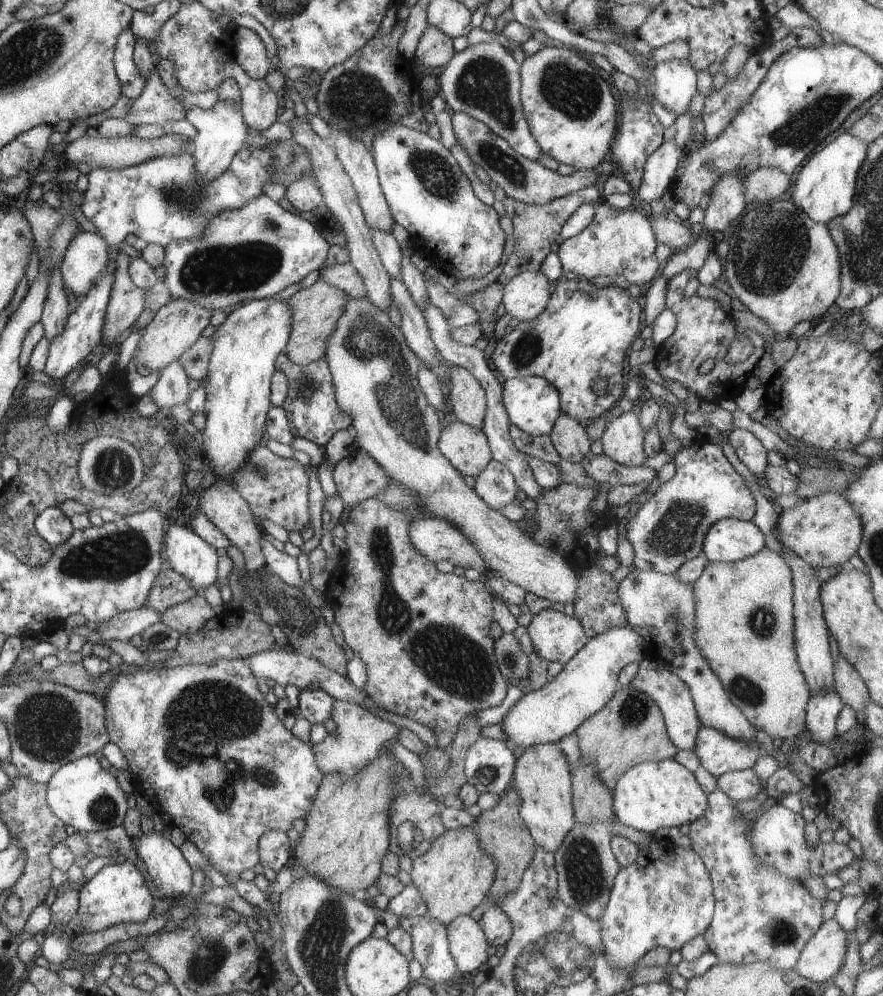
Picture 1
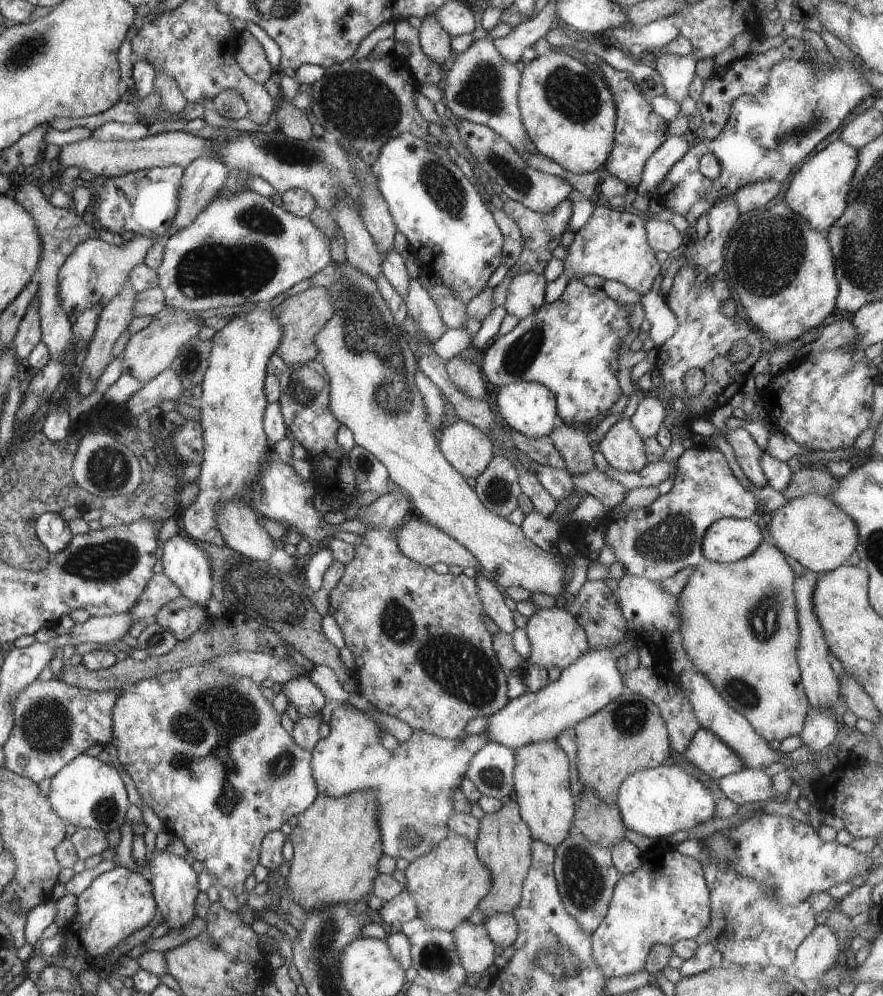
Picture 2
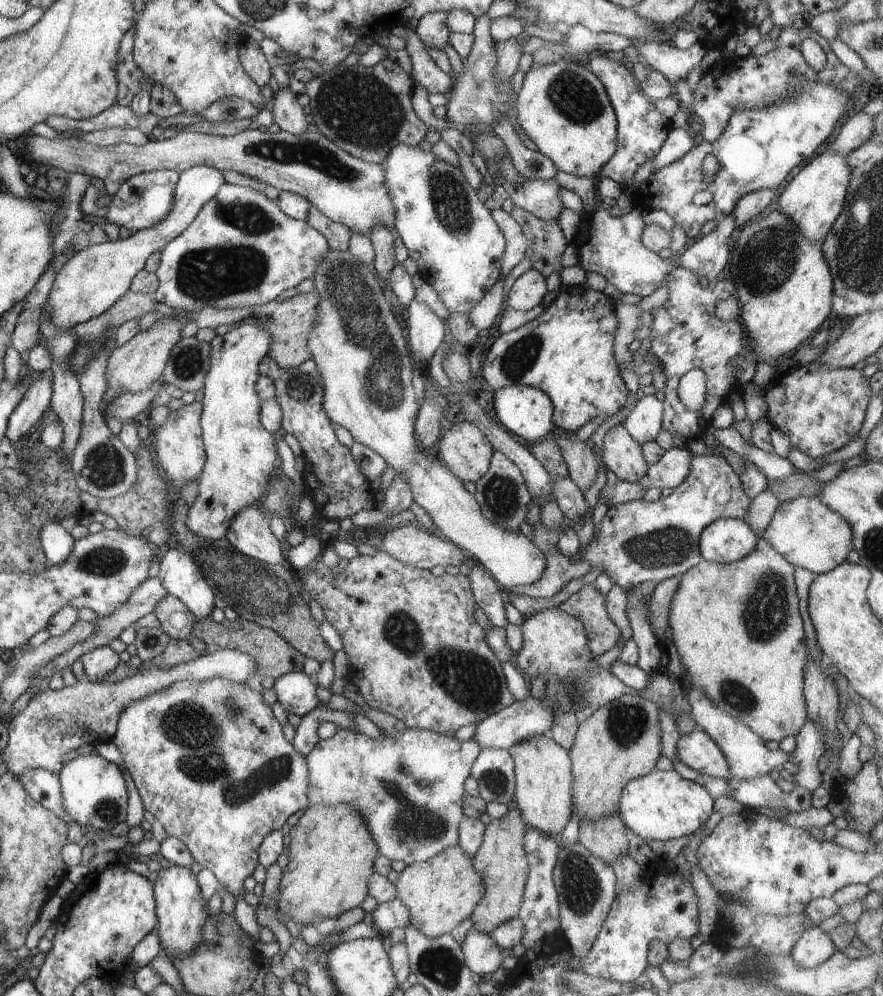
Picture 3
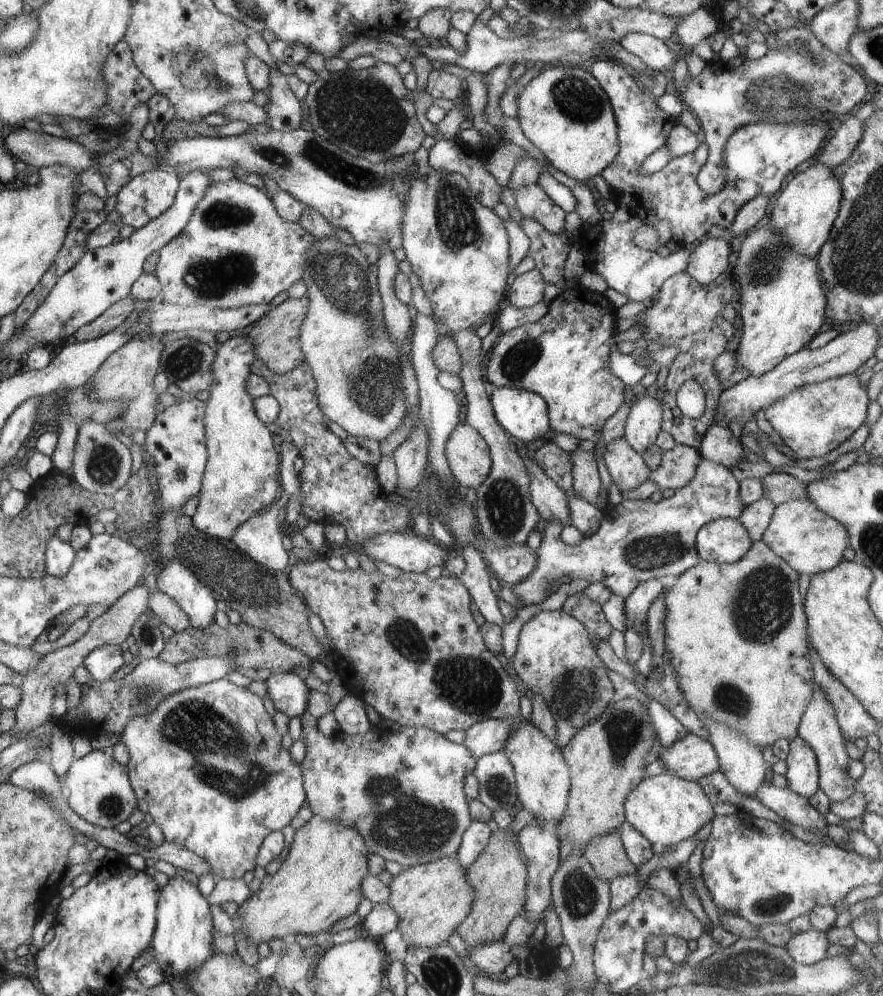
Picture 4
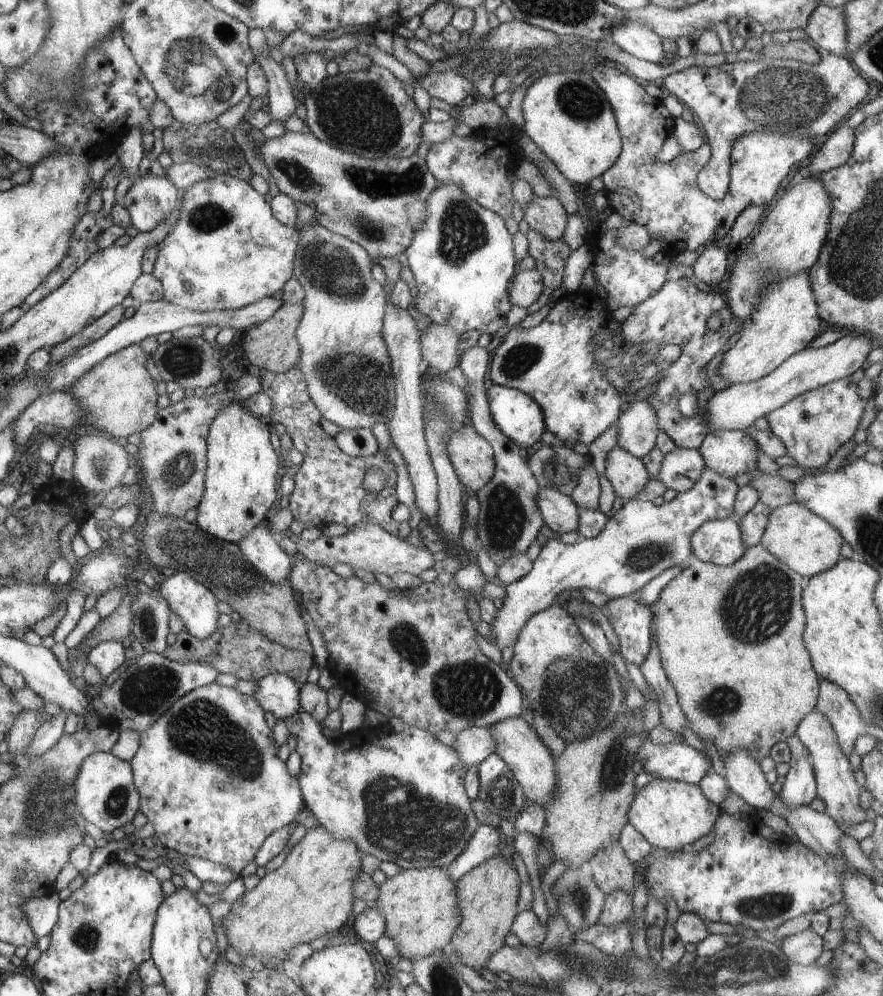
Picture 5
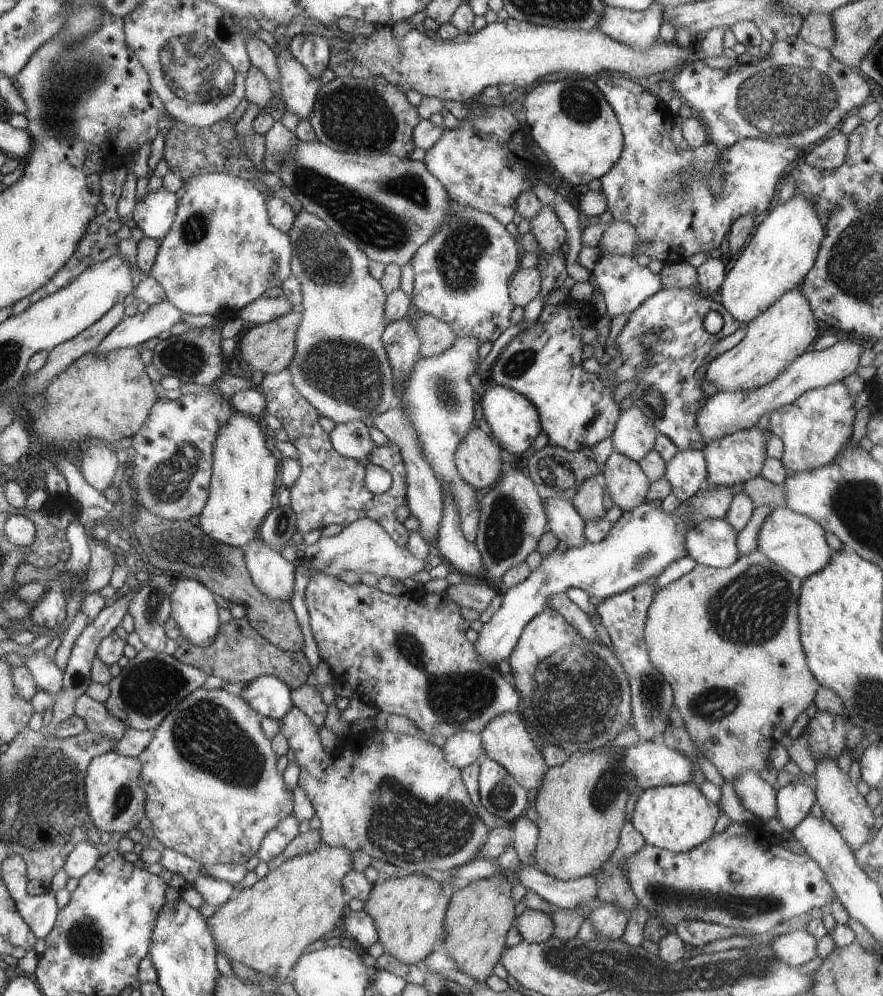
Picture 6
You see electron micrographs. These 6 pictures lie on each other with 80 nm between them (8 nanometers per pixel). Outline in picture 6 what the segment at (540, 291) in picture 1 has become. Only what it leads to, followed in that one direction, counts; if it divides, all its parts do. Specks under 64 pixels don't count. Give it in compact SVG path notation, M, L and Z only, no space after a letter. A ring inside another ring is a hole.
M520 267L509 282L509 297L516 307L524 308L529 302L540 296L541 276L537 268Z

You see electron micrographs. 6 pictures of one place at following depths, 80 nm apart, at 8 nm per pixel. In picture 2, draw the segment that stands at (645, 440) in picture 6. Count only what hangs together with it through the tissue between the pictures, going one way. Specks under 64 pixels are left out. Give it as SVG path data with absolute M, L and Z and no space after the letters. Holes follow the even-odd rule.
M646 396L640 401L634 416L630 418L632 426L636 428L636 432L642 436L642 439L655 437L658 430L662 428L667 412L666 404L660 402L657 397Z

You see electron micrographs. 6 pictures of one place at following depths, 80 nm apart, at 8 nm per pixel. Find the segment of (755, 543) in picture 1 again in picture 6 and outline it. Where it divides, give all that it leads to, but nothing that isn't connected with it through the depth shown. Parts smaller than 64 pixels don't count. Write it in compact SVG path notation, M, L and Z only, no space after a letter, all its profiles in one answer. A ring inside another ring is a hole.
M704 519L687 530L685 552L698 565L717 569L730 566L740 557L737 534L726 519Z

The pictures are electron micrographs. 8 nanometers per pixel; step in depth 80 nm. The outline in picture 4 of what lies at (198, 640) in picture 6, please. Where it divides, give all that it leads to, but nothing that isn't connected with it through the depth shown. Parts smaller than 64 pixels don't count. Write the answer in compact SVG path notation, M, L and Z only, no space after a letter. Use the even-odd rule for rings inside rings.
M167 560L157 578L157 590L172 598L188 616L194 628L208 628L214 622L216 600L211 589L196 577L190 567L178 560Z

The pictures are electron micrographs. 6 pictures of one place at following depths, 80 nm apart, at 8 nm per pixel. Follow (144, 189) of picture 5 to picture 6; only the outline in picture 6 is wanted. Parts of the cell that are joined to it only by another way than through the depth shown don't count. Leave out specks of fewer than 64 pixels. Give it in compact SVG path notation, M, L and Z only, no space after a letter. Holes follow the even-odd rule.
M162 187L156 193L148 193L144 202L136 205L133 219L143 230L144 236L160 243L175 222L178 206L179 201L176 194Z

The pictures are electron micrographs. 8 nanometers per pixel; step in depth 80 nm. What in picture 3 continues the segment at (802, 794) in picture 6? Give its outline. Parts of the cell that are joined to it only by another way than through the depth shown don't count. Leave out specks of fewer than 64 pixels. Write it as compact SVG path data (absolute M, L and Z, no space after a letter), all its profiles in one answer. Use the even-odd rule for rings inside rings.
M806 722L795 738L796 750L790 754L789 760L796 766L792 778L798 787L802 786L813 793L823 780L818 770L818 762L824 755L824 738L812 722Z

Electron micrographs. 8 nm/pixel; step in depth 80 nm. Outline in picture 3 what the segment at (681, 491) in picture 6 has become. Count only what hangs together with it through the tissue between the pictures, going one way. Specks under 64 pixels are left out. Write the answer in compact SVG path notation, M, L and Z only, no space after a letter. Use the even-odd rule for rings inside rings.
M687 445L674 446L666 451L656 464L648 465L644 478L640 478L640 486L652 488L676 488L690 474L691 450Z

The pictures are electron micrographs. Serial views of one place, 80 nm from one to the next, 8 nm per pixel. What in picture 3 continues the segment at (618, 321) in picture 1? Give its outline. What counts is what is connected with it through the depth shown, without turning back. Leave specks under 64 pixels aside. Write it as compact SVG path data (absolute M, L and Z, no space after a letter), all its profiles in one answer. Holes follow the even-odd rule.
M564 285L540 316L494 341L480 376L495 390L525 385L546 392L554 406L556 429L576 434L590 420L619 412L628 398L613 352L618 330L615 307L603 292Z

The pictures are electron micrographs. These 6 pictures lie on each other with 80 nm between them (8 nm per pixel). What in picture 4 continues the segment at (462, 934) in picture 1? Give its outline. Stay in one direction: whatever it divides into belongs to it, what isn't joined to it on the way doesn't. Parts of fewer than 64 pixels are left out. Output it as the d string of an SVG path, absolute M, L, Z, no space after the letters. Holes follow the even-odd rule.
M504 941L478 945L469 952L471 960L477 968L488 972L493 977L500 976L504 973L504 968L516 958L510 952L510 946Z

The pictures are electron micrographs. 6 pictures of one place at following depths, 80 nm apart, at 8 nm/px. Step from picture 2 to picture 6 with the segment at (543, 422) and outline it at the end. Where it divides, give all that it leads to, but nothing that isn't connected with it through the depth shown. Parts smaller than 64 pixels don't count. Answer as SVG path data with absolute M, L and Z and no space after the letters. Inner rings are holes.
M493 383L477 401L482 404L483 420L490 427L490 435L501 448L514 456L527 455L534 439L541 433L536 407L523 394Z

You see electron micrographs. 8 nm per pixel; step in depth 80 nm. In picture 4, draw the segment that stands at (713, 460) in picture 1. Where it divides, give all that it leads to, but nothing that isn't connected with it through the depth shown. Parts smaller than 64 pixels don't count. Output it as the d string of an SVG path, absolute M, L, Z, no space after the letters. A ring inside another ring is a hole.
M700 458L694 478L684 488L676 490L672 498L663 498L656 504L651 504L648 500L628 499L623 499L618 506L613 506L608 502L602 511L600 528L576 546L564 544L560 538L560 528L554 523L554 520L550 520L542 531L541 544L535 551L536 556L538 556L536 570L523 582L510 589L519 598L521 608L523 608L531 604L544 602L551 595L548 592L550 586L554 586L554 582L558 584L558 580L562 580L562 578L568 578L569 582L580 579L588 580L591 583L602 582L612 595L627 599L634 592L634 588L642 582L649 582L670 575L680 576L692 566L696 566L701 560L695 548L695 538L700 528L719 519L738 519L740 514L744 512L746 506L740 498L739 486L740 484L734 478L732 470L727 468L726 465L716 464L716 462L710 462L706 458Z

